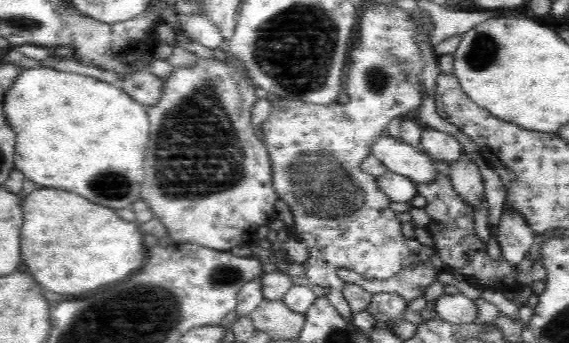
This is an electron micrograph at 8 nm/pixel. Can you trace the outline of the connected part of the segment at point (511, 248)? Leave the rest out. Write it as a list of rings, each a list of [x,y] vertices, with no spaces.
[[[512,208],[503,211],[497,228],[497,239],[507,265],[519,265],[528,256],[529,249],[535,244],[534,237],[520,213],[512,211]]]

